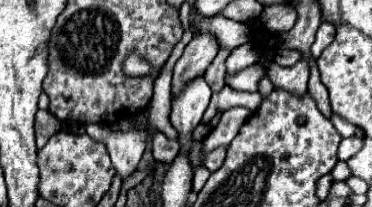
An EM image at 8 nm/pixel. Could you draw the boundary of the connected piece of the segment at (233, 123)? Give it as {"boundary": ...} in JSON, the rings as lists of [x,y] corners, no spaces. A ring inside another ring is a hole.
{"boundary":[[[230,108],[222,114],[220,122],[216,128],[212,128],[212,132],[206,136],[206,140],[202,142],[202,152],[212,152],[218,146],[228,146],[232,142],[232,138],[238,134],[240,126],[248,120],[252,112],[248,108]]]}

